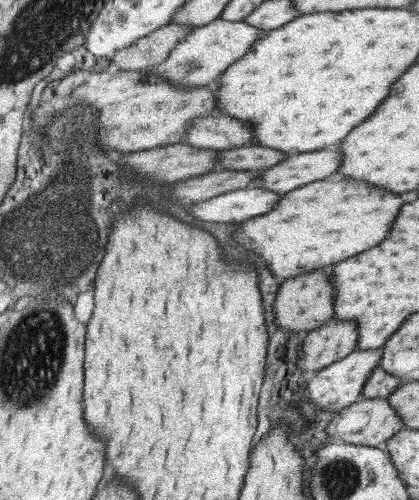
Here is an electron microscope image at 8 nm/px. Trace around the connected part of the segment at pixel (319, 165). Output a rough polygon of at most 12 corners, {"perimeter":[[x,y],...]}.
{"perimeter":[[337,147],[288,154],[253,186],[285,193],[333,177]]}

